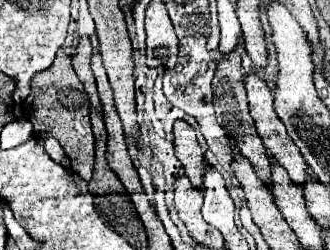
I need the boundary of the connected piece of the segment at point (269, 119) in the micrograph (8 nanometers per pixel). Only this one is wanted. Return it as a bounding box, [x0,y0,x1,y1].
[243,73,307,185]

